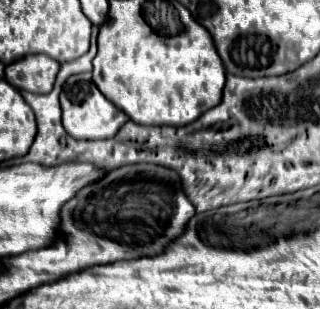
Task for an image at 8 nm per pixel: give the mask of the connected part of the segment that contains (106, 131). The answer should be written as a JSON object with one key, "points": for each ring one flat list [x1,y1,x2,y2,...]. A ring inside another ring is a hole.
{"points":[[90,72,74,74,66,80,66,84,60,92,60,106,62,106,62,124,64,124,66,132,72,138,78,138,78,140,104,140,104,138,110,138,128,120,126,114,122,110,118,110,114,104,110,104,104,98,104,94,96,88,96,84,92,82]]}

